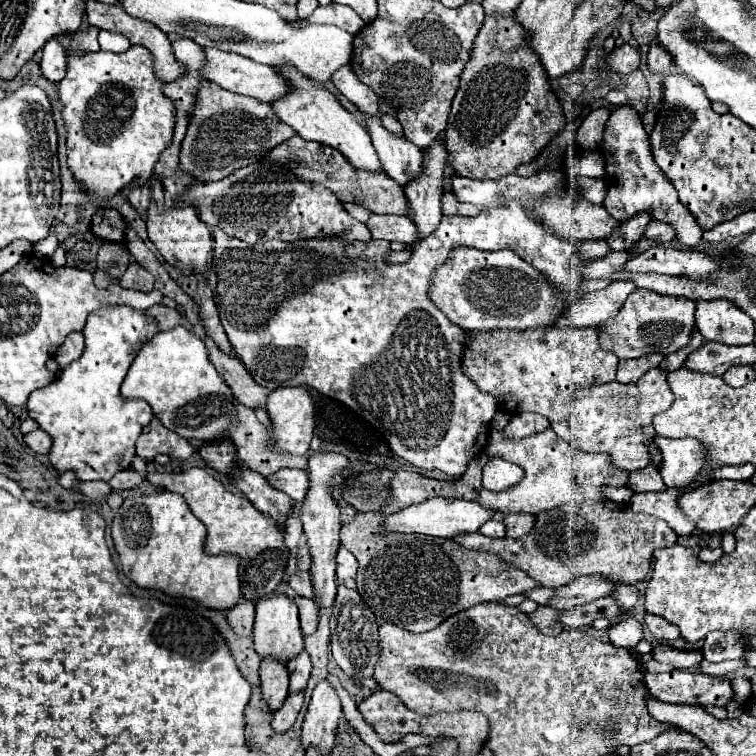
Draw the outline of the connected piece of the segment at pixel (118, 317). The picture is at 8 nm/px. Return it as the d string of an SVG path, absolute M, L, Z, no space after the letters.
M114 305L114 307L102 307L92 315L88 315L88 321L82 333L86 337L84 353L78 359L74 359L68 367L64 367L50 385L46 385L44 389L32 391L26 407L28 407L28 415L52 437L48 459L58 473L74 471L78 481L96 481L96 479L110 481L118 471L130 469L132 459L136 455L136 447L134 447L136 439L154 417L146 401L140 401L140 399L124 401L120 395L120 385L128 373L128 367L138 355L140 347L152 335L156 335L158 329L156 329L156 323L150 317L146 317L142 311Z

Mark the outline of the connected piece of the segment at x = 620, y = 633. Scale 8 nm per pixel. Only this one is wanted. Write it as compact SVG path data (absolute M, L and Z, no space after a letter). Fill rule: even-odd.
M624 617L610 627L608 637L612 643L616 643L616 647L634 649L636 643L642 639L642 623L636 617Z

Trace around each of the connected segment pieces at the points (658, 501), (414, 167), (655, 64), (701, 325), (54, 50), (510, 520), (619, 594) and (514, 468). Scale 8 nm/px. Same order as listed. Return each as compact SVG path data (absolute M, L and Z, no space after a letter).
M696 487L688 489L666 489L658 493L634 493L630 499L630 509L634 513L648 513L654 517L664 519L680 537L690 537L694 531L694 525L686 519L682 509L676 505L678 495L688 493Z
M364 115L364 119L370 127L372 145L380 157L384 173L396 183L400 183L400 187L406 187L412 179L416 179L416 175L420 175L420 163L424 161L422 151L408 139L388 133L380 125L380 115Z
M652 39L650 49L648 49L648 67L662 73L666 65L672 65L672 55L668 55L668 51L664 51L664 47L660 47L660 43Z
M698 301L696 327L706 341L724 345L748 345L754 341L754 321L730 301Z
M52 39L44 45L44 49L40 53L40 71L52 83L60 83L60 79L64 79L66 55L64 55L64 49L60 47L60 43L56 39Z
M504 515L504 525L506 525L506 537L510 539L518 539L530 533L530 529L534 527L536 517L532 515Z
M616 585L616 591L612 591L610 597L616 599L616 605L624 613L630 613L634 609L634 603L638 601L638 589L636 585Z
M496 457L486 463L484 475L482 475L482 485L488 491L506 491L506 489L514 487L516 483L520 483L522 477L524 477L522 467Z

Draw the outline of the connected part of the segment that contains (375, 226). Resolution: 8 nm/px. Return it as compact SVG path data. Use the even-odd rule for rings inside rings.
M372 215L366 221L366 227L370 229L374 239L400 241L404 245L416 243L418 239L416 225L404 215Z

